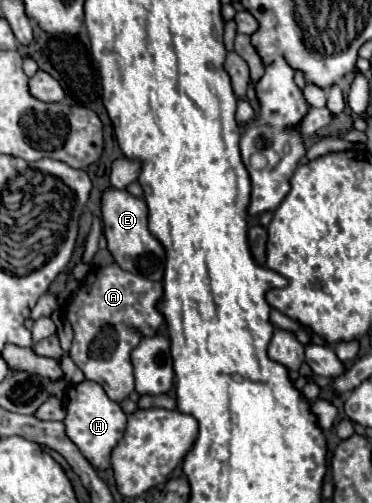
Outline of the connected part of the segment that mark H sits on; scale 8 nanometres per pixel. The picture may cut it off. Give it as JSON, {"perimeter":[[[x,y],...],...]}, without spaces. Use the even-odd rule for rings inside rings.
{"perimeter":[[[84,381],[80,385],[72,385],[66,395],[66,419],[64,419],[68,437],[80,447],[84,457],[96,467],[106,469],[110,465],[110,451],[122,439],[122,431],[126,427],[126,415],[117,402],[108,399],[104,389],[98,383]]]}

